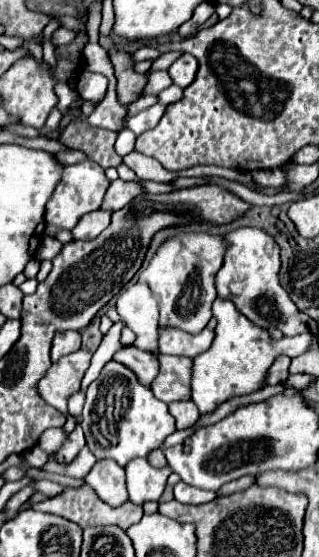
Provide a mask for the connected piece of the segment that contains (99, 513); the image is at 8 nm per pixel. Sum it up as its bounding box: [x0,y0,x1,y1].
[33,484,143,530]

